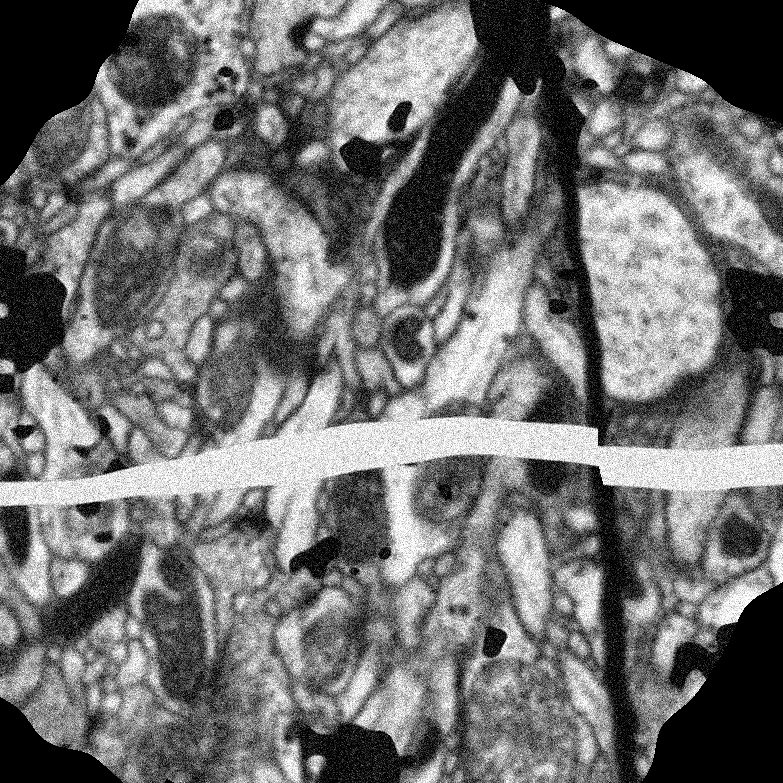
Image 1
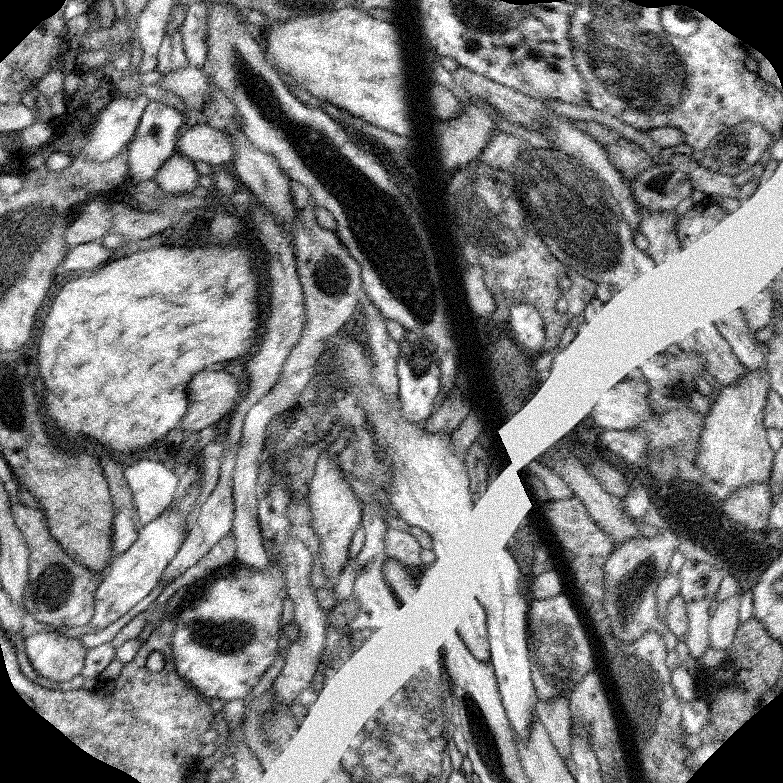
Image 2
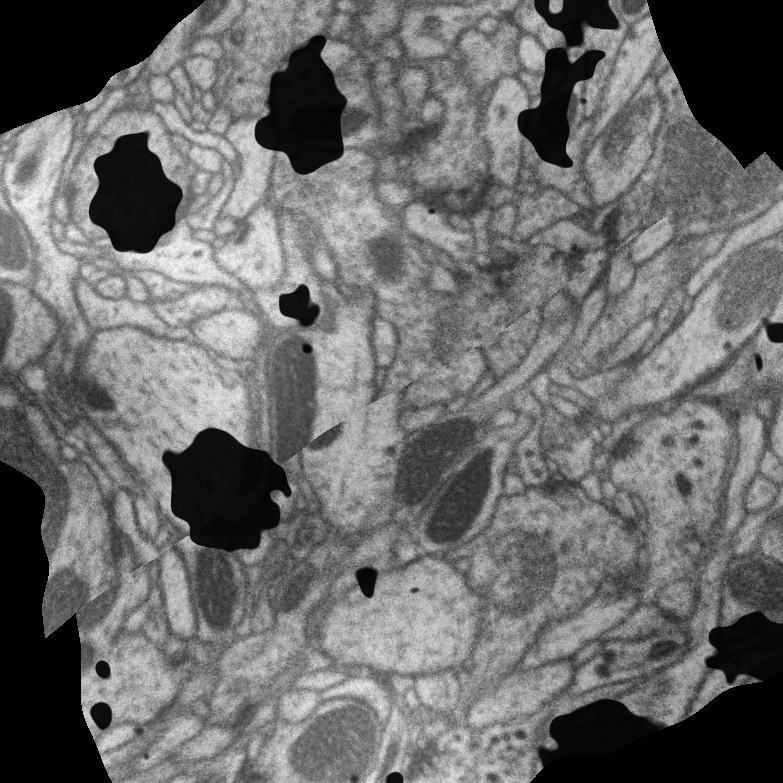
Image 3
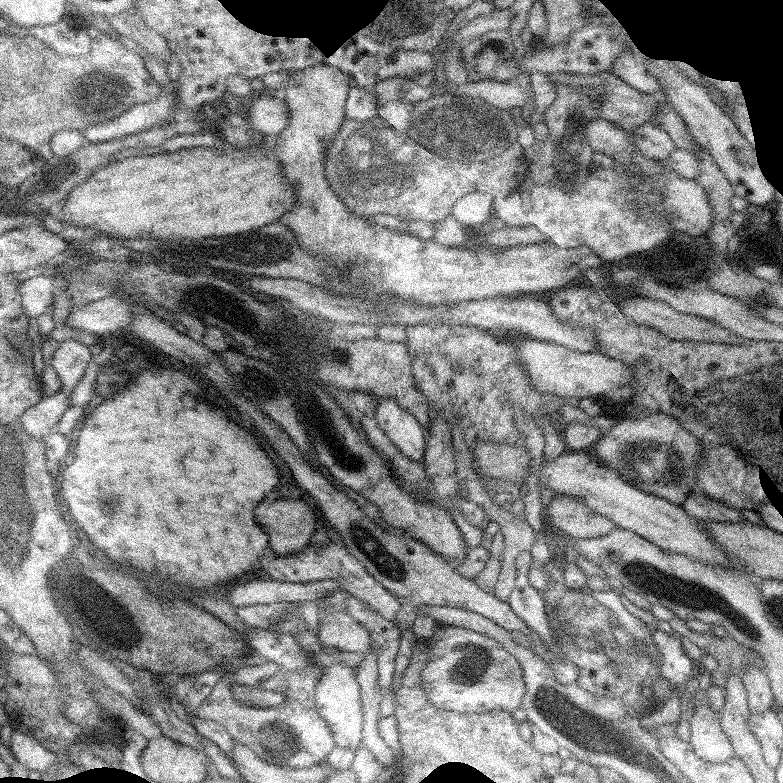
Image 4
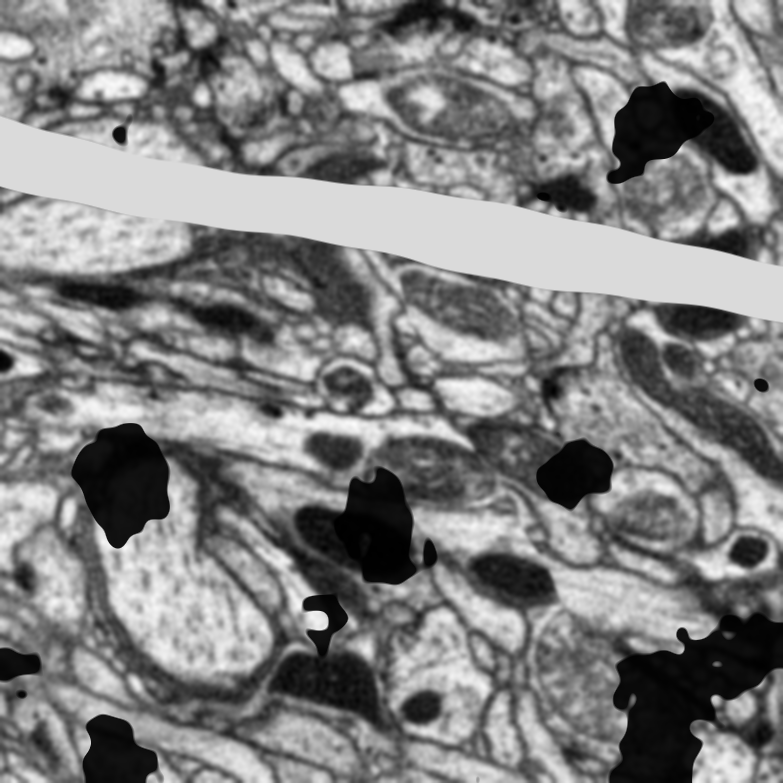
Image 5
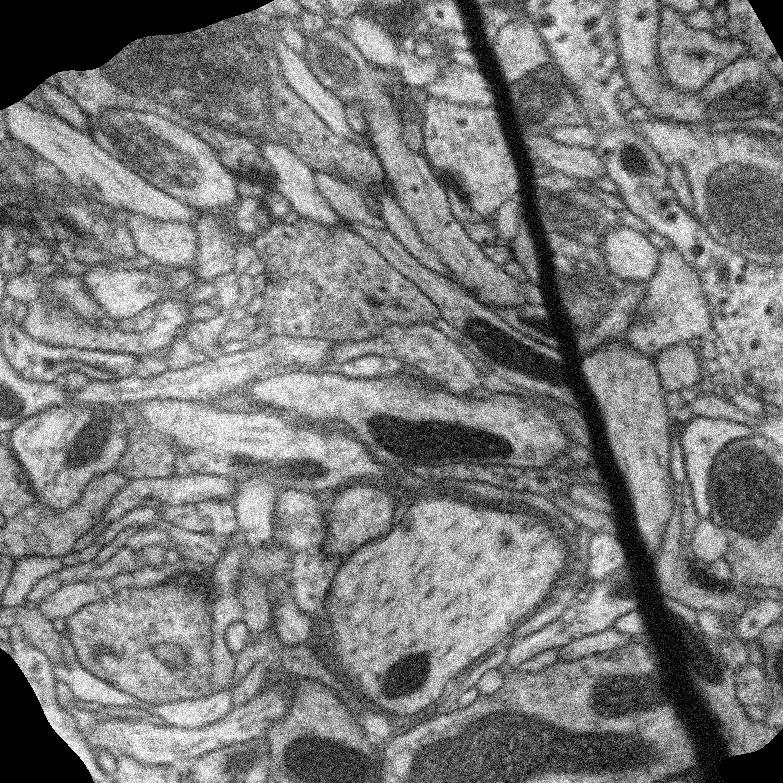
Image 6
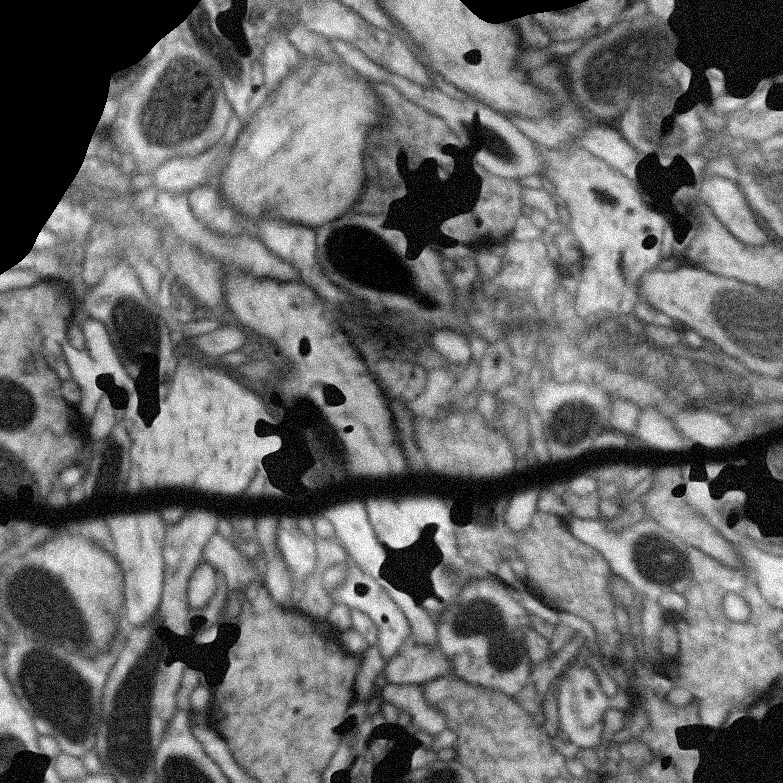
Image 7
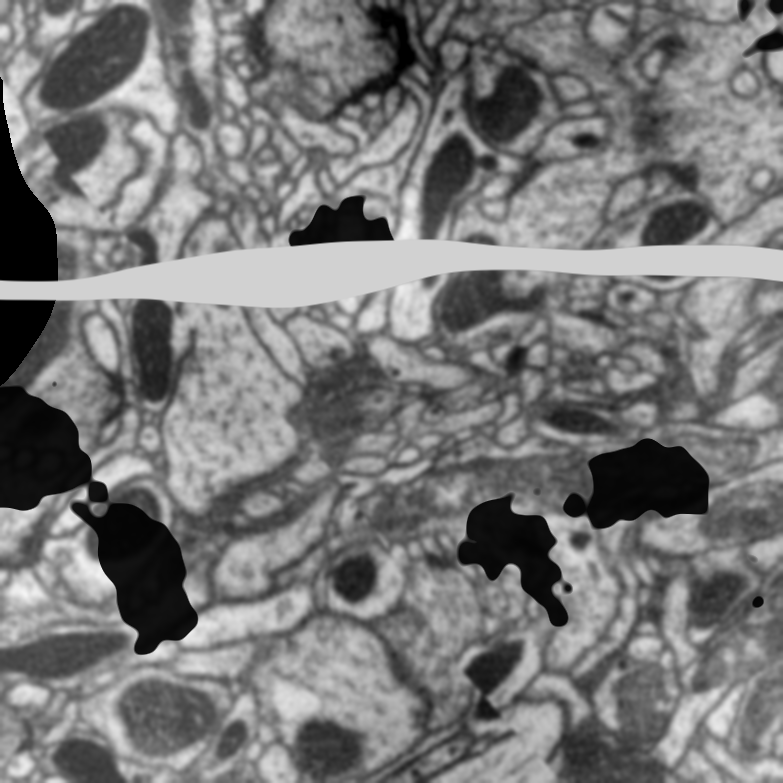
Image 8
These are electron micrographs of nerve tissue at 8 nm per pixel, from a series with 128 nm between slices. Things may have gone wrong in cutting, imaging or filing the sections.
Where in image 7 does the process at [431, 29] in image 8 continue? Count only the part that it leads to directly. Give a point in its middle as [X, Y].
[408, 698]

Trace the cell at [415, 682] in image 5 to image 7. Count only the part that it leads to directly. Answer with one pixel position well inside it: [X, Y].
[482, 636]

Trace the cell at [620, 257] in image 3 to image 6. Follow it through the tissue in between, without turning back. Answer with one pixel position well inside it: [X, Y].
[349, 204]

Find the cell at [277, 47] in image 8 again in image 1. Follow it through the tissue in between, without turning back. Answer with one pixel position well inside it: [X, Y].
[737, 545]

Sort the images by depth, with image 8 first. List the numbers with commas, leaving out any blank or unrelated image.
8, 7, 3, 6, 4, 2, 1, 5

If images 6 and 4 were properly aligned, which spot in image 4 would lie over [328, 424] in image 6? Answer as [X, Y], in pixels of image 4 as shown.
[388, 500]

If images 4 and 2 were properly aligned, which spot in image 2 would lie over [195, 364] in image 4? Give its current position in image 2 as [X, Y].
[291, 233]

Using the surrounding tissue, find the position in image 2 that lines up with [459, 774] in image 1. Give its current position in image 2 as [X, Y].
[457, 762]

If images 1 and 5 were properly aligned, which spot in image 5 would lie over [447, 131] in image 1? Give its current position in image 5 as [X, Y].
[158, 296]

